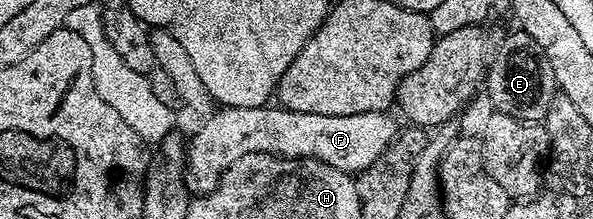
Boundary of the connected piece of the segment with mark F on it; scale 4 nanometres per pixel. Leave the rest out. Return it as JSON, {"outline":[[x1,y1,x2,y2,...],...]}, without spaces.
{"outline":[[280,105,221,107,206,118,210,119,194,133,193,140,188,140,185,181,193,193,215,189,222,173,235,165,239,157,247,157,247,153,280,155,282,159,319,159,340,171,358,173,369,167,365,164,367,145,363,145,361,155,361,121,369,121,373,125,371,135,375,139,369,147,384,155,399,134,399,126,391,116,375,111,375,117,363,117,363,113,355,113,351,117,327,117,323,113,288,111]]}

